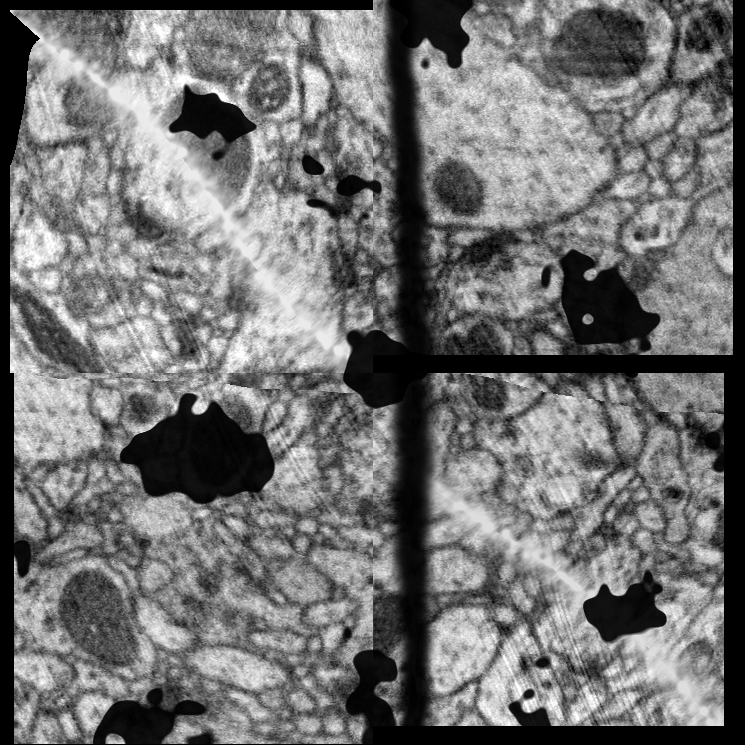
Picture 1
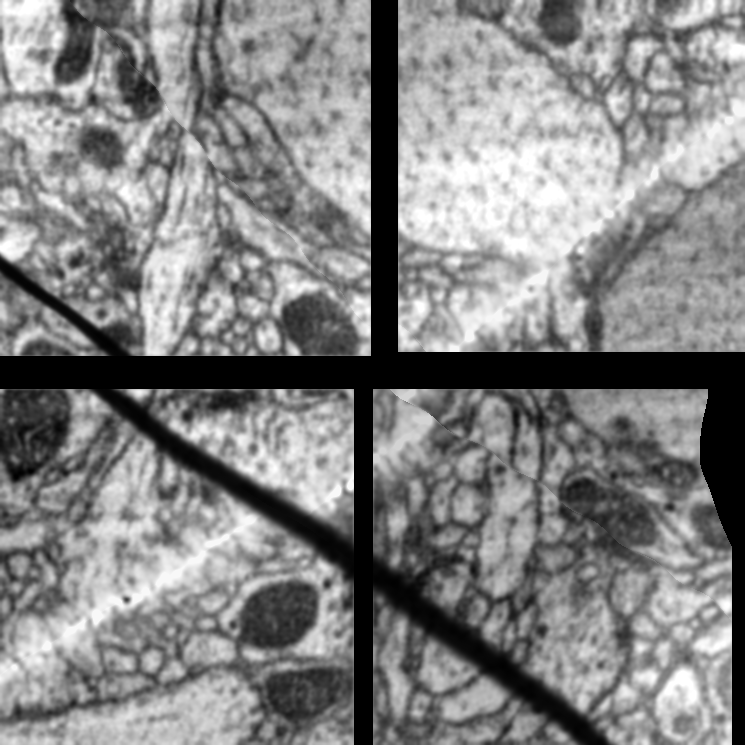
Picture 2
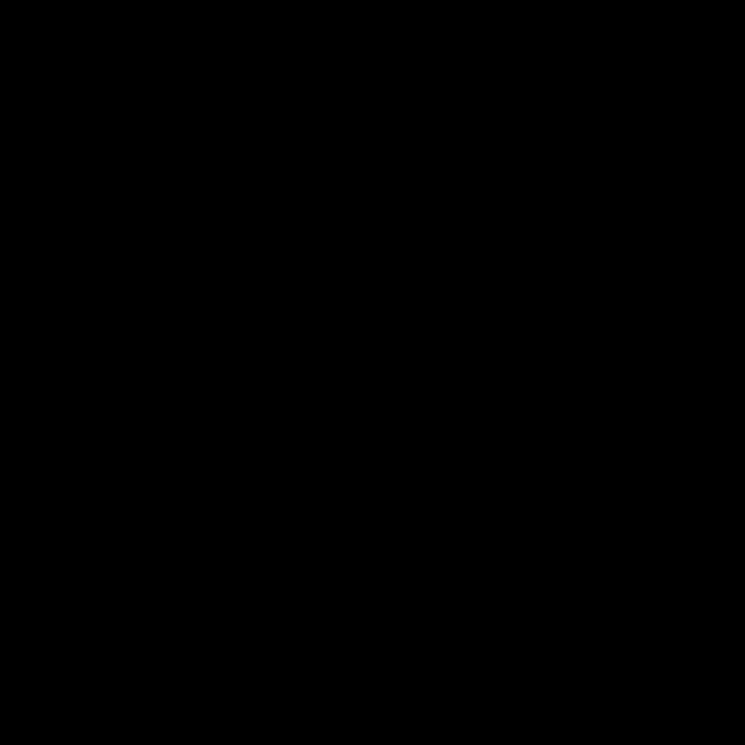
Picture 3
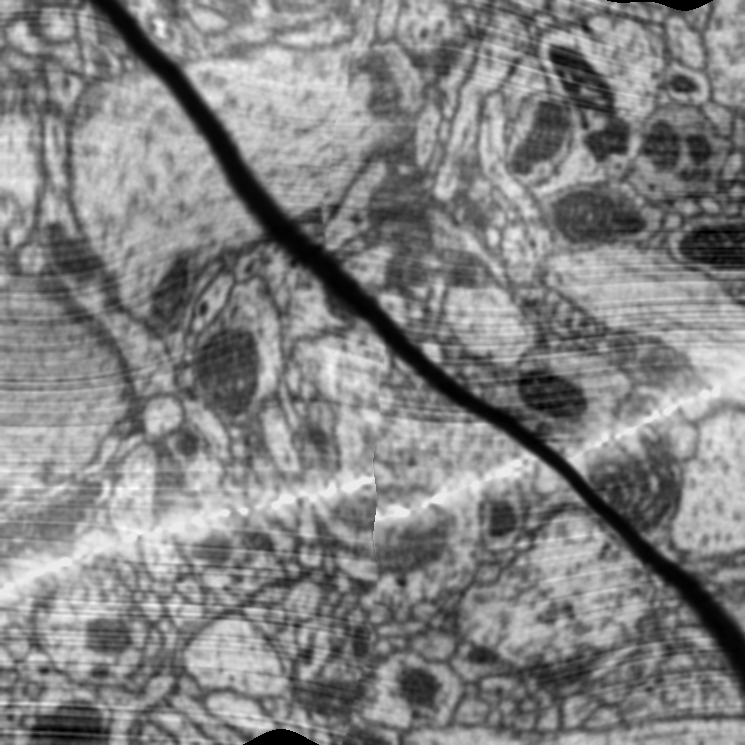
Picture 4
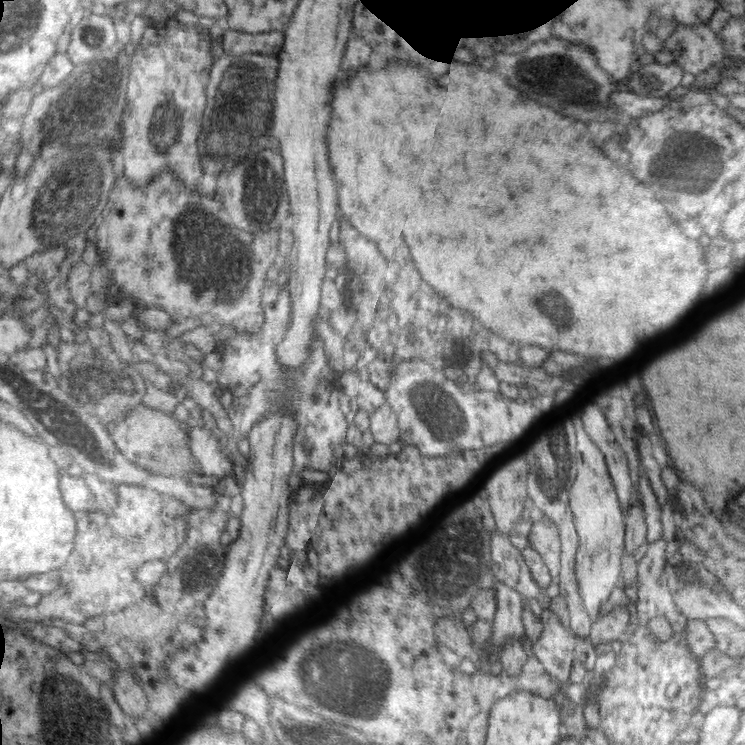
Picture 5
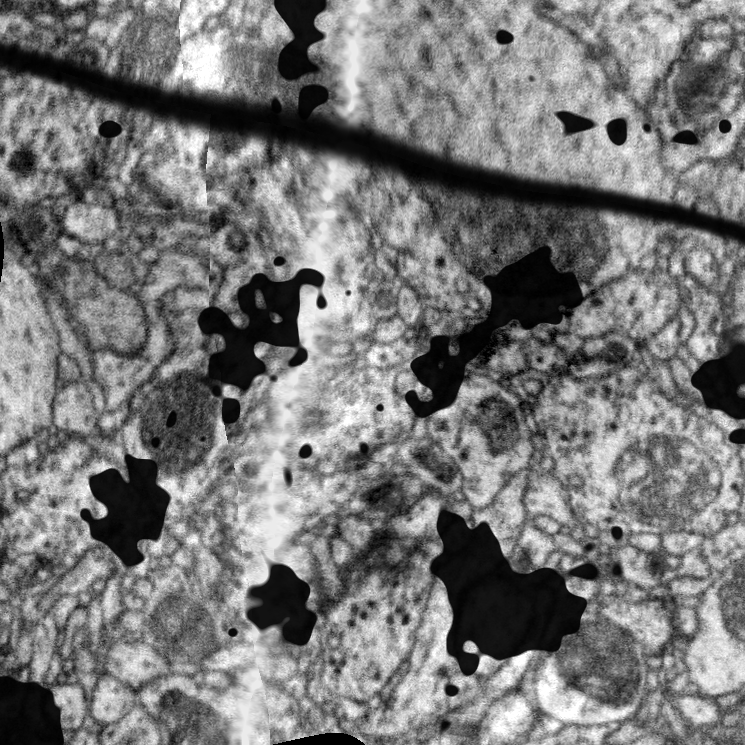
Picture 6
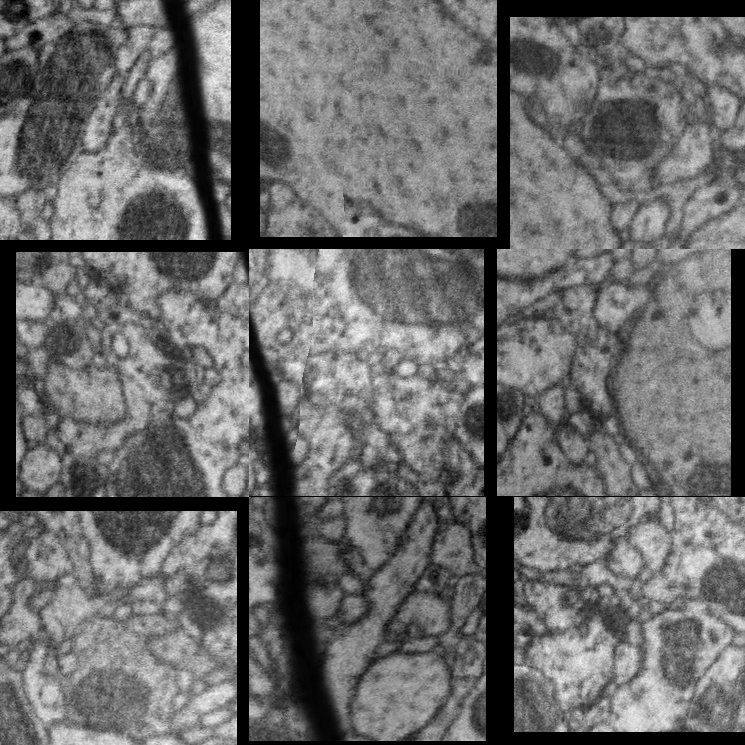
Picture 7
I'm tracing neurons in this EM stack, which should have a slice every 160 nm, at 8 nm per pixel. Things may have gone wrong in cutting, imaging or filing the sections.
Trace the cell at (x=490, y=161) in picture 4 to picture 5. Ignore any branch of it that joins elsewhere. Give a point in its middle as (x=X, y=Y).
(x=177, y=255)

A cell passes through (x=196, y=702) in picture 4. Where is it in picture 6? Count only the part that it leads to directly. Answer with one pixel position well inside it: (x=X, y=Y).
(x=509, y=722)

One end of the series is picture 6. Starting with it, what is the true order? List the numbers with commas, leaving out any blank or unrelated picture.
6, 7, 1, 5, 2, 4

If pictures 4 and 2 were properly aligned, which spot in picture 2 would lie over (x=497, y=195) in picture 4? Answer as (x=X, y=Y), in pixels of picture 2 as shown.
(x=168, y=128)

